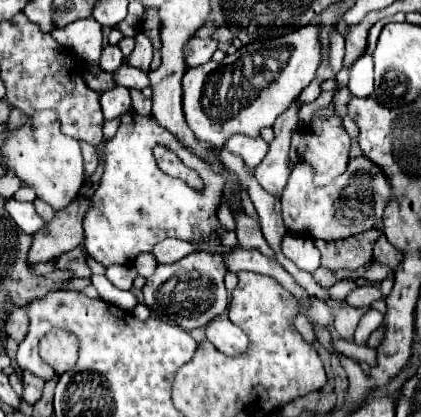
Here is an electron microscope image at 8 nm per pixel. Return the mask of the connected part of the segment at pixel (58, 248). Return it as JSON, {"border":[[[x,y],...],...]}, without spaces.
{"border":[[[83,198],[79,202],[69,204],[59,210],[47,226],[47,232],[37,232],[33,236],[33,244],[27,256],[27,264],[51,262],[65,252],[71,252],[83,242],[83,216],[89,208],[89,200]]]}

